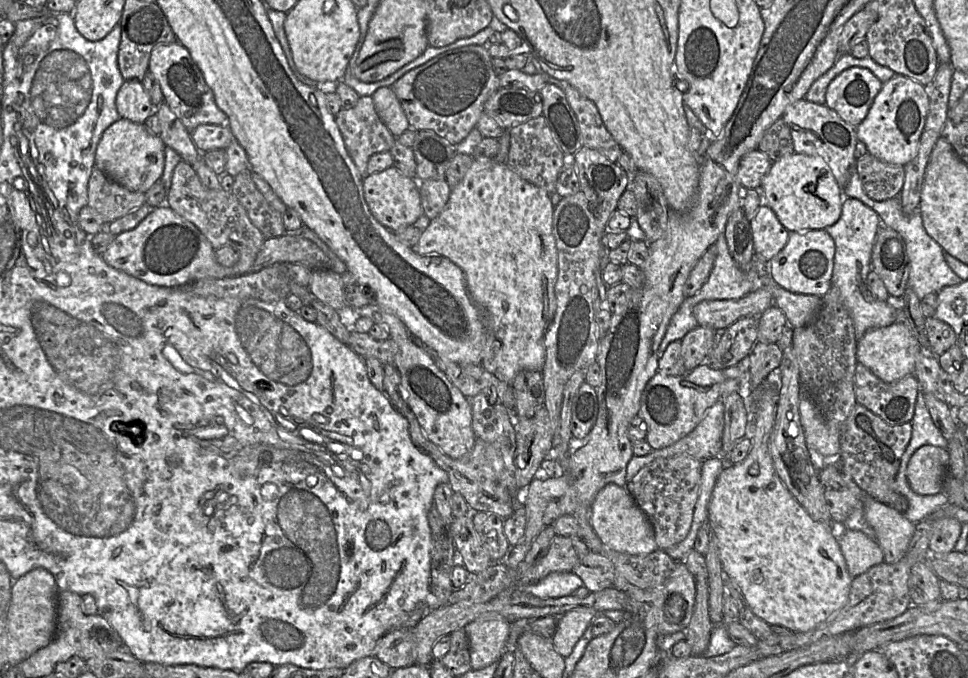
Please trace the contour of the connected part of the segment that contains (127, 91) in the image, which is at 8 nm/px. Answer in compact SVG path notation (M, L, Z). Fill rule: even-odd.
M135 81L123 83L116 97L116 107L121 119L142 125L157 111L144 86Z

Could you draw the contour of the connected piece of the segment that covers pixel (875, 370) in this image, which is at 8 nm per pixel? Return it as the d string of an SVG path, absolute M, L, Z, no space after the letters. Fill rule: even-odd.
M896 321L889 326L867 331L857 341L856 358L858 363L863 364L878 378L891 383L914 374L915 361L919 352L921 352L920 343L909 327L904 322Z

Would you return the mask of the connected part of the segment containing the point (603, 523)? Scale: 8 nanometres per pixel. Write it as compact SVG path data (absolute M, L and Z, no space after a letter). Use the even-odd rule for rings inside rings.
M614 483L605 485L590 506L590 518L594 531L611 550L631 555L647 555L658 549L651 522L626 487Z

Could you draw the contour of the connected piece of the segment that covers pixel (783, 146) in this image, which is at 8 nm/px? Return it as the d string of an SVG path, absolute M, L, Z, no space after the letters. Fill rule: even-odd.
M782 117L768 128L757 148L765 153L772 162L794 153L790 129Z

